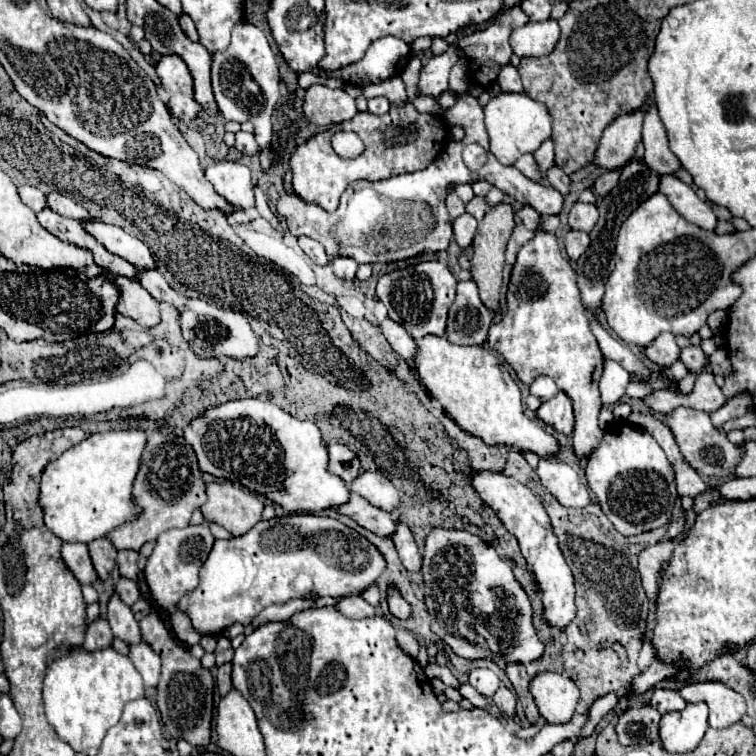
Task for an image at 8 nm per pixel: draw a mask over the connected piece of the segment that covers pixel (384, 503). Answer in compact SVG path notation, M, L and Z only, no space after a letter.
M362 473L358 479L354 479L354 483L350 483L350 491L358 493L370 505L384 511L394 511L400 503L398 491L382 473Z

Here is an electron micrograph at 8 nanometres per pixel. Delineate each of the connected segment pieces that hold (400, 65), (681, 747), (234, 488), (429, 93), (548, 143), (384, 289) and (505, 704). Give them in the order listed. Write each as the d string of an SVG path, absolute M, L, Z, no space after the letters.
M382 37L368 47L366 55L360 61L330 73L330 77L336 77L346 85L358 85L358 87L370 83L382 83L394 75L400 75L410 55L412 49L402 39Z
M688 703L682 711L666 713L660 721L660 741L668 753L694 751L708 729L706 703Z
M208 483L206 495L208 501L200 507L204 519L222 525L234 537L248 533L262 519L262 499L238 483Z
M450 45L446 53L432 57L420 73L418 81L418 93L426 97L438 97L444 91L448 91L448 73L450 67L458 61L458 47Z
M546 139L546 141L534 151L534 159L536 159L538 171L540 171L542 177L546 179L546 171L554 165L554 143L552 143L552 139Z
M426 261L390 271L378 279L376 293L386 305L390 319L400 323L412 337L424 337L430 333L438 337L446 335L448 307L454 303L456 295L456 277L444 263Z
M500 687L496 693L494 693L494 697L492 697L492 701L496 703L496 707L502 711L502 713L506 713L506 715L514 715L514 705L516 705L516 695L508 689L508 687Z

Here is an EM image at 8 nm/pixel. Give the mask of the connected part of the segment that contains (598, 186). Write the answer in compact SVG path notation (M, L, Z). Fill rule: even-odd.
M606 171L606 173L602 173L602 175L596 179L596 183L594 183L596 195L600 195L600 197L608 195L608 193L612 191L612 187L618 183L618 177L620 177L618 171Z

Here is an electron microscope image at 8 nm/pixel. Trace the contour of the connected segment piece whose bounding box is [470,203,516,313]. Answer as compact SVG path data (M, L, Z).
M500 203L492 207L486 217L480 223L480 231L474 239L474 257L472 257L472 279L478 283L480 289L480 299L486 303L486 307L496 313L500 309L500 287L502 287L502 269L504 269L504 251L508 245L508 239L514 229L514 209L508 203Z

